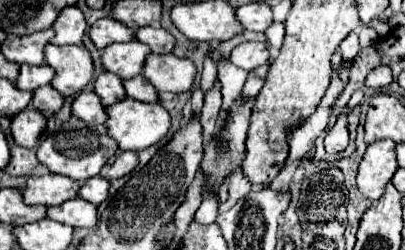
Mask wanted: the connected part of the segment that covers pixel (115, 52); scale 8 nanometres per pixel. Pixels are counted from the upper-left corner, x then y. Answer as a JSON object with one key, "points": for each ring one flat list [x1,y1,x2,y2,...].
{"points":[[131,40,125,44,111,44,103,50,103,66,107,72,117,74,123,80,135,78,143,72,145,60,149,56,149,48,141,44,139,40]]}

